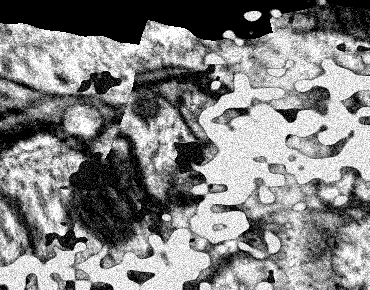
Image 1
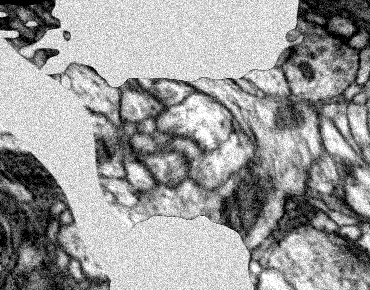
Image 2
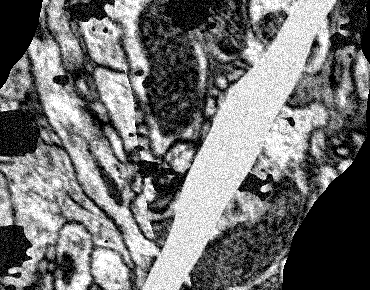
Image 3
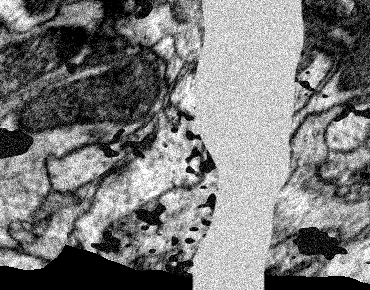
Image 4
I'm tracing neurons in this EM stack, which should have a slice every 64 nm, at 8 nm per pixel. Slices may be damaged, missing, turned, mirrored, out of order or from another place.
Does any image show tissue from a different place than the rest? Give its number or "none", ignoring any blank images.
1

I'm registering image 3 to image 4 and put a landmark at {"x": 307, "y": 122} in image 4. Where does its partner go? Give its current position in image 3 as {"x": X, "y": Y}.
{"x": 124, "y": 232}

